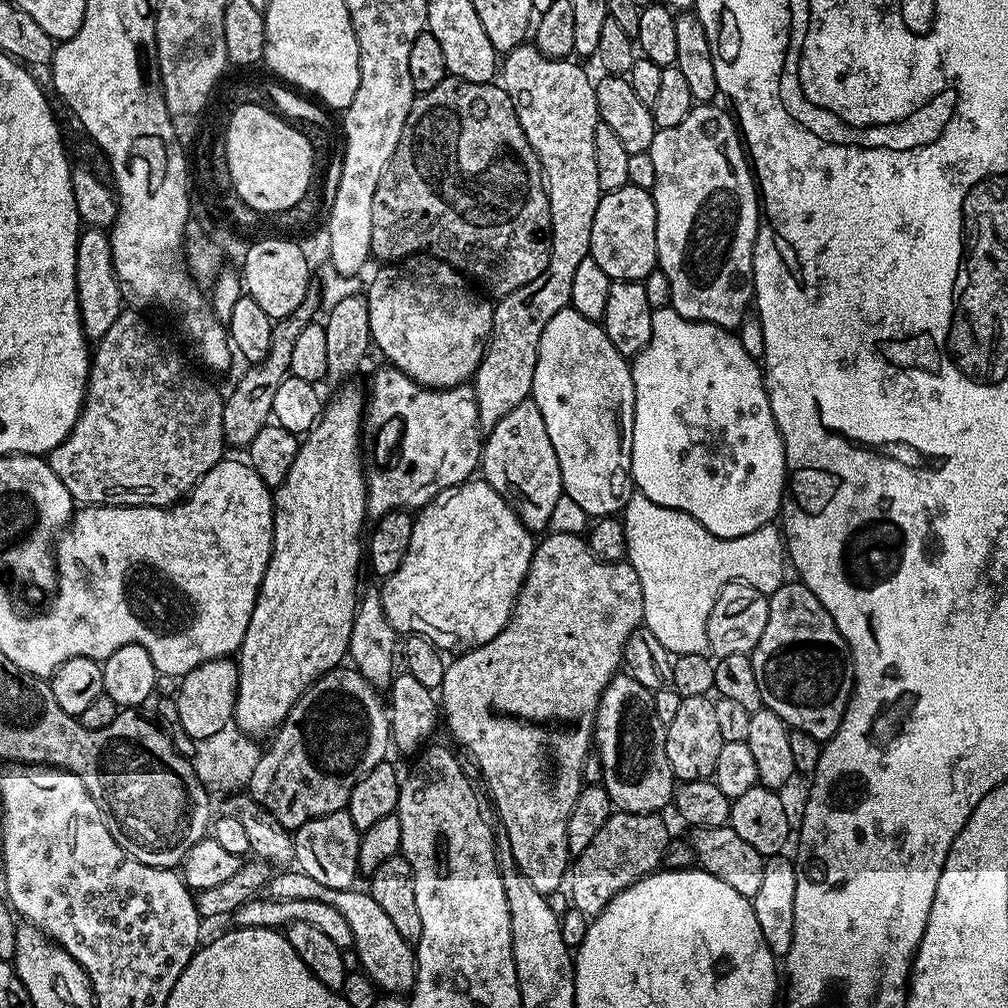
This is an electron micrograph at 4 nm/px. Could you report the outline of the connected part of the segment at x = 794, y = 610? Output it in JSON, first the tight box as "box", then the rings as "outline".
{"box":[750,582,856,742],"outline":[[[785,582],[778,590],[770,593],[766,630],[762,630],[762,638],[758,638],[758,646],[750,655],[754,678],[758,678],[761,705],[774,710],[774,714],[778,714],[778,718],[782,718],[782,722],[789,729],[827,742],[842,722],[848,700],[854,691],[856,675],[852,669],[852,651],[842,638],[834,618],[830,618],[826,606],[822,606],[822,602],[814,598],[814,594],[805,584]]]}

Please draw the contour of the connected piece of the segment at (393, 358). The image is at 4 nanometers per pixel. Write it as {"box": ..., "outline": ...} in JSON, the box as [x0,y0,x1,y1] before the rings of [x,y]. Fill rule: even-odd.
{"box":[366,254,493,388],"outline":[[[417,254],[407,257],[399,262],[389,263],[387,266],[381,268],[384,269],[373,278],[372,285],[366,289],[368,309],[370,310],[372,344],[375,345],[375,347],[380,347],[381,354],[388,359],[385,361],[387,361],[391,367],[402,370],[402,374],[406,374],[410,379],[414,382],[418,382],[424,388],[457,388],[459,384],[468,384],[469,381],[475,377],[476,368],[482,362],[485,350],[488,349],[488,339],[492,336],[493,301],[481,295],[481,293],[470,283],[469,277],[465,276],[463,272],[459,272],[457,268],[450,267],[447,262],[439,260],[437,256]]]}

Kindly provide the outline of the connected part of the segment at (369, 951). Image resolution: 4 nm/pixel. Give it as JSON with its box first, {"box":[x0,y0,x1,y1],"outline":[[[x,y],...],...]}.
{"box":[267,870,416,994],"outline":[[[280,870],[268,883],[267,895],[273,900],[317,900],[334,906],[350,925],[352,948],[364,967],[364,972],[377,984],[384,994],[408,994],[416,985],[416,953],[413,945],[390,922],[382,906],[374,902],[371,891],[356,892],[355,887],[343,888],[341,892],[330,886],[322,886],[310,878],[310,874],[299,870]]]}

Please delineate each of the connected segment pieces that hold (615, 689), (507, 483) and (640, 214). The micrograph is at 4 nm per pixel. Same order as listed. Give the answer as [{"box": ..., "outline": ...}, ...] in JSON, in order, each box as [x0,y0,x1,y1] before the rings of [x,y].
[{"box":[594,674,674,813],"outline":[[[617,674],[606,686],[596,711],[594,729],[594,752],[600,757],[604,789],[610,794],[613,809],[621,812],[663,813],[664,807],[674,800],[674,777],[670,758],[666,758],[666,725],[654,710],[654,692],[629,674]]]},{"box":[482,398,564,534],"outline":[[[530,398],[518,402],[506,418],[487,429],[482,444],[482,479],[508,501],[531,533],[540,534],[547,529],[554,502],[562,495],[564,483],[558,454],[554,454],[550,434],[546,434],[546,422],[542,422],[542,410],[538,410]]]},{"box":[590,184,657,282],"outline":[[[627,184],[618,190],[601,195],[598,210],[594,210],[594,226],[590,226],[590,254],[594,262],[598,262],[602,270],[606,270],[606,274],[612,281],[638,280],[643,282],[650,273],[657,271],[655,214],[656,203],[649,189]]]}]

